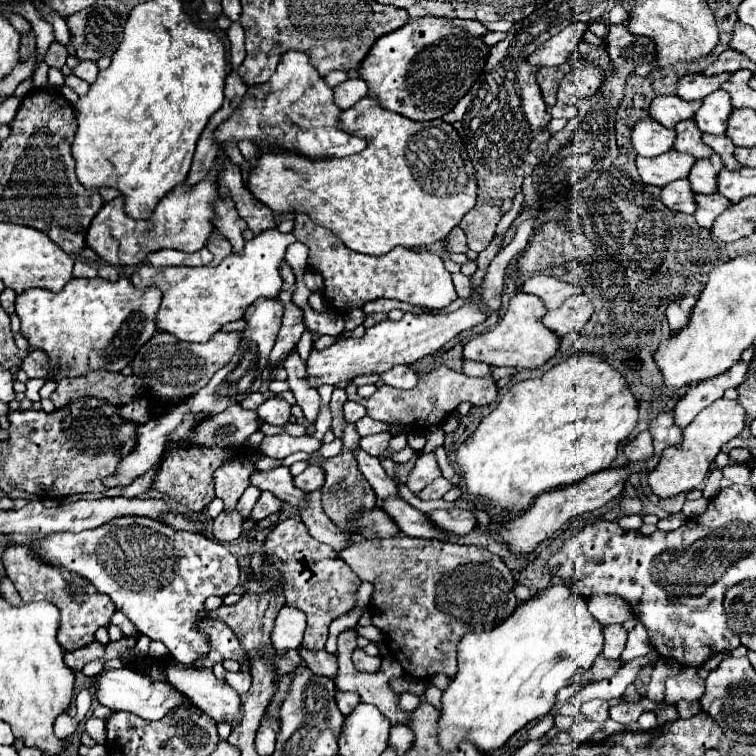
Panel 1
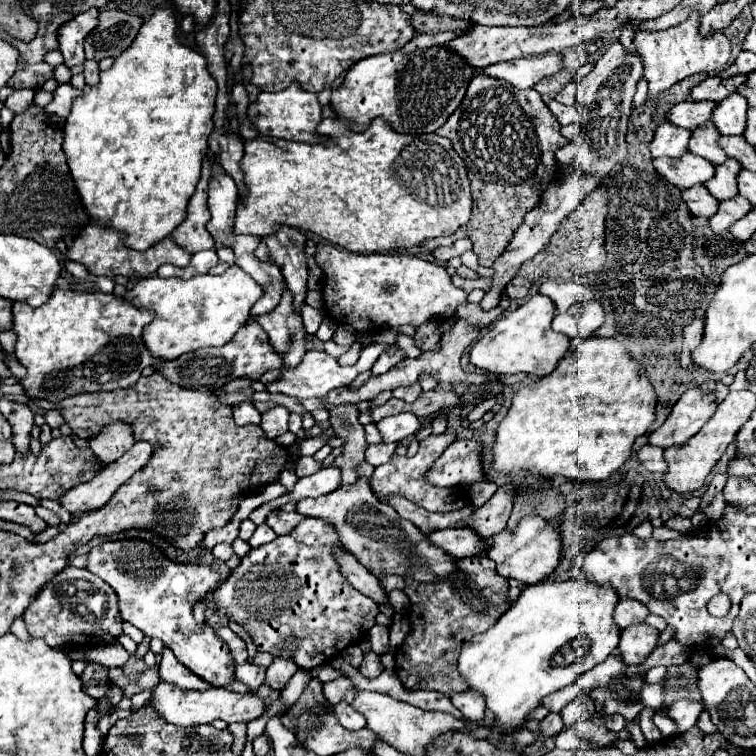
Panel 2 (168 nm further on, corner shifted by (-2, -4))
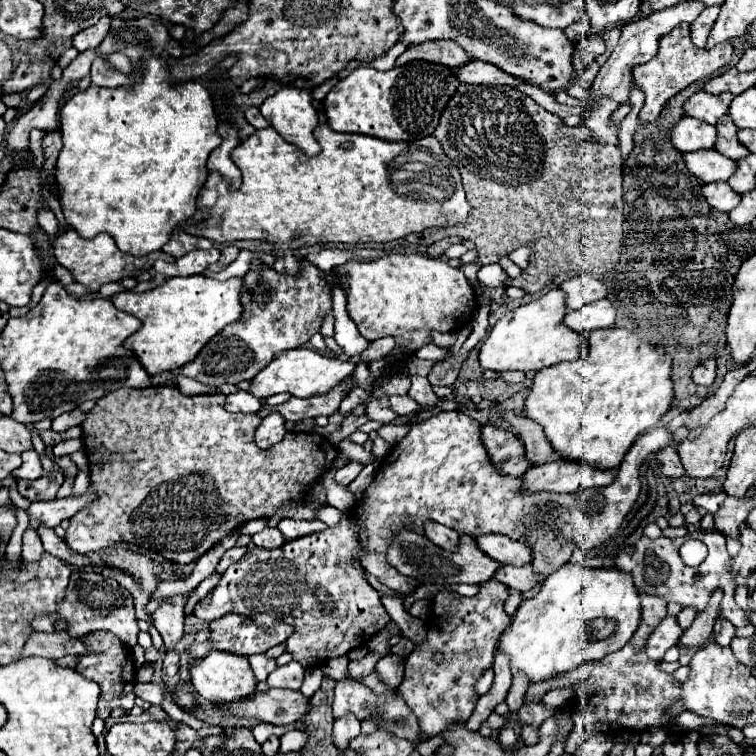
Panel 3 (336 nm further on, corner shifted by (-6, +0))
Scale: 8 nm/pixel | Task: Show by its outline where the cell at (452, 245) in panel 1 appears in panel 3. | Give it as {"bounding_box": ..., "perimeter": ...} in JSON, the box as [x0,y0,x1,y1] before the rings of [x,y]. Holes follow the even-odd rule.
{"bounding_box":[427,237,463,257],"perimeter":[[[455,237],[455,239],[441,239],[441,241],[437,241],[437,243],[433,243],[433,245],[427,247],[427,255],[429,255],[429,257],[443,257],[443,253],[445,253],[445,249],[447,249],[449,245],[461,243],[461,241],[463,241],[463,239],[459,239],[459,237]]]}

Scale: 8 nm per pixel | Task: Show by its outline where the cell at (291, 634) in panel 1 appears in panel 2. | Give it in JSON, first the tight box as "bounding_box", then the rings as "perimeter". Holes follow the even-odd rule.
{"bounding_box":[265,653,299,689],"perimeter":[[[283,653],[277,657],[273,657],[273,663],[269,665],[269,669],[267,669],[267,679],[265,679],[265,683],[267,685],[271,685],[273,689],[283,689],[285,685],[287,685],[287,679],[291,679],[291,675],[295,675],[295,671],[297,671],[299,667],[293,663],[293,659],[289,659],[289,657],[285,657]]]}

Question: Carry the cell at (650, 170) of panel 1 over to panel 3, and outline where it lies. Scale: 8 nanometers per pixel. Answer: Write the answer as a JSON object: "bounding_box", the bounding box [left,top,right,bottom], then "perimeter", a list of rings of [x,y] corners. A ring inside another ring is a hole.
{"bounding_box":[685,149,735,183],"perimeter":[[[699,149],[693,153],[685,153],[685,163],[687,169],[703,183],[727,181],[735,173],[735,161],[715,149]]]}

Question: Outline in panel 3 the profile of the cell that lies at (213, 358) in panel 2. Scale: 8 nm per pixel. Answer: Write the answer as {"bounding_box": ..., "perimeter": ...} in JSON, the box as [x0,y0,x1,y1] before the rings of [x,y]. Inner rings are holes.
{"bounding_box":[181,257,347,387],"perimeter":[[[299,257],[297,275],[277,273],[269,265],[249,269],[243,275],[243,293],[241,293],[243,313],[239,321],[229,323],[223,331],[219,331],[215,339],[211,339],[201,349],[195,361],[187,363],[181,369],[183,375],[213,387],[219,387],[223,383],[239,383],[253,379],[263,367],[271,363],[271,359],[277,353],[285,349],[303,347],[309,341],[309,337],[321,329],[323,319],[331,311],[335,287],[347,293],[347,287],[343,285],[343,281],[335,271],[323,273],[303,257]]]}

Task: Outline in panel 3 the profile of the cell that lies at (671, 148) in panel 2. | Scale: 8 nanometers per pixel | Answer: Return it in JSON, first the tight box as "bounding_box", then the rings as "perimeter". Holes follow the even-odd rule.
{"bounding_box":[671,117,717,153],"perimeter":[[[683,117],[671,129],[671,141],[675,149],[683,153],[697,149],[711,149],[715,145],[715,139],[717,139],[717,129],[693,117]]]}

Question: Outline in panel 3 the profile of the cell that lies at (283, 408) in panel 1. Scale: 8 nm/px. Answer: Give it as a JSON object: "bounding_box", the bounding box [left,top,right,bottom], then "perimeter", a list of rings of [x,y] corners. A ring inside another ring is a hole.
{"bounding_box":[255,413,287,449],"perimeter":[[[271,413],[257,427],[257,431],[255,431],[255,445],[259,449],[269,449],[275,443],[279,443],[285,433],[287,433],[285,431],[285,419],[279,413]]]}

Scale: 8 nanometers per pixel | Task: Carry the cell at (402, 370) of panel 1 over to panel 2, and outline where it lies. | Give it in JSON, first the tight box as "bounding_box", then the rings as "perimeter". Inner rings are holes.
{"bounding_box":[393,383,421,403],"perimeter":[[[419,383],[409,385],[409,387],[397,387],[397,389],[393,389],[393,397],[399,397],[399,399],[403,399],[407,403],[413,403],[419,397],[419,393],[421,393],[421,385]]]}

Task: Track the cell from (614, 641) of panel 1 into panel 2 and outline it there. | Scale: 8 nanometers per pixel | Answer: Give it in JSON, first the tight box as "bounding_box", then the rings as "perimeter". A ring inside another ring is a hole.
{"bounding_box":[617,623,659,665],"perimeter":[[[647,623],[623,629],[621,639],[619,639],[619,647],[617,647],[623,663],[625,665],[641,663],[643,657],[647,657],[655,649],[657,635],[659,635],[659,631]]]}

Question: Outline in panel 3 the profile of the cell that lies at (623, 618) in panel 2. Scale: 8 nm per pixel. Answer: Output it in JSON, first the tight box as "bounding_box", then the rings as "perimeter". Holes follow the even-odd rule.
{"bounding_box":[641,595,667,627],"perimeter":[[[647,595],[647,601],[643,601],[641,621],[651,625],[651,627],[657,627],[665,615],[667,615],[667,603],[663,599],[659,599],[659,597]]]}

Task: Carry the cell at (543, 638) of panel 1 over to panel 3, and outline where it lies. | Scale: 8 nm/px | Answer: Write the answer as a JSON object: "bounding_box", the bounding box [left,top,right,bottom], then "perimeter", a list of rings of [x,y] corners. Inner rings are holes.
{"bounding_box":[499,563,641,681],"perimeter":[[[565,563],[553,571],[537,597],[521,603],[513,615],[513,623],[503,631],[499,649],[511,657],[511,671],[523,671],[529,681],[543,681],[559,673],[571,671],[585,659],[601,659],[607,653],[619,651],[637,631],[641,621],[641,599],[631,573],[619,569],[591,569],[577,563]]]}

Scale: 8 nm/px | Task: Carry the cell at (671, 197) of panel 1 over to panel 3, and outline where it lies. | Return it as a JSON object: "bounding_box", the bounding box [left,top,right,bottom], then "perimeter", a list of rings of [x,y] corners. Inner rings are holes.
{"bounding_box":[703,181,741,211],"perimeter":[[[725,181],[703,185],[703,195],[705,195],[707,203],[711,207],[715,207],[717,211],[731,211],[741,201],[741,195],[737,191],[733,191],[731,185]]]}

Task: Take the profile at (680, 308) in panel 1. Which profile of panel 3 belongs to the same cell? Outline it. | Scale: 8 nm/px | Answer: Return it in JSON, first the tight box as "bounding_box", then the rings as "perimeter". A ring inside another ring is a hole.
{"bounding_box":[693,359,717,387],"perimeter":[[[713,359],[703,361],[701,365],[697,365],[697,367],[693,369],[693,381],[695,381],[697,385],[711,387],[713,381],[715,381],[715,377],[717,377],[715,371],[717,371],[717,367],[715,367],[715,361],[713,361]]]}

